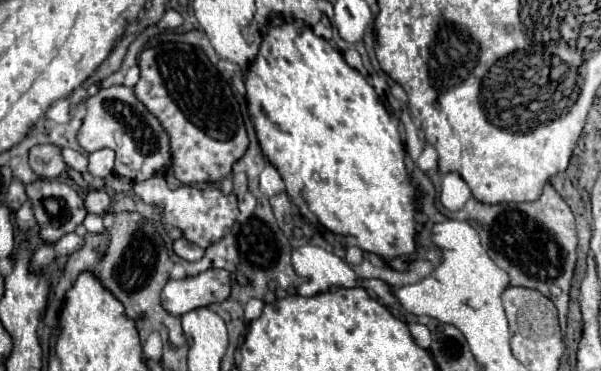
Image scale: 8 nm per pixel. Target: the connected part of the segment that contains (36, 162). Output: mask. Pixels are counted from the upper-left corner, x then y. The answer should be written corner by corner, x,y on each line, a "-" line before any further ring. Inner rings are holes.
55,144
33,146
29,152
29,164
39,178
57,178
67,170
61,148

